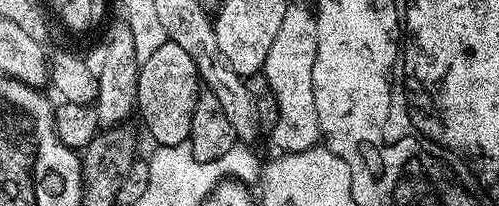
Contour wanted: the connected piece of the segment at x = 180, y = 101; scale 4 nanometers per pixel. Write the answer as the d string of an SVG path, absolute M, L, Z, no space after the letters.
M165 40L161 47L137 71L137 108L145 129L157 145L184 145L191 135L191 119L195 119L197 96L203 92L203 82L191 55L179 43Z

